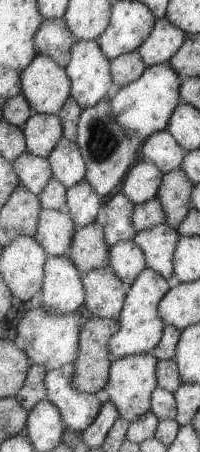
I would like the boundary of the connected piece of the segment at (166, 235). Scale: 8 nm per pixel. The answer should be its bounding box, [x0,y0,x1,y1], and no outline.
[134,223,181,281]

